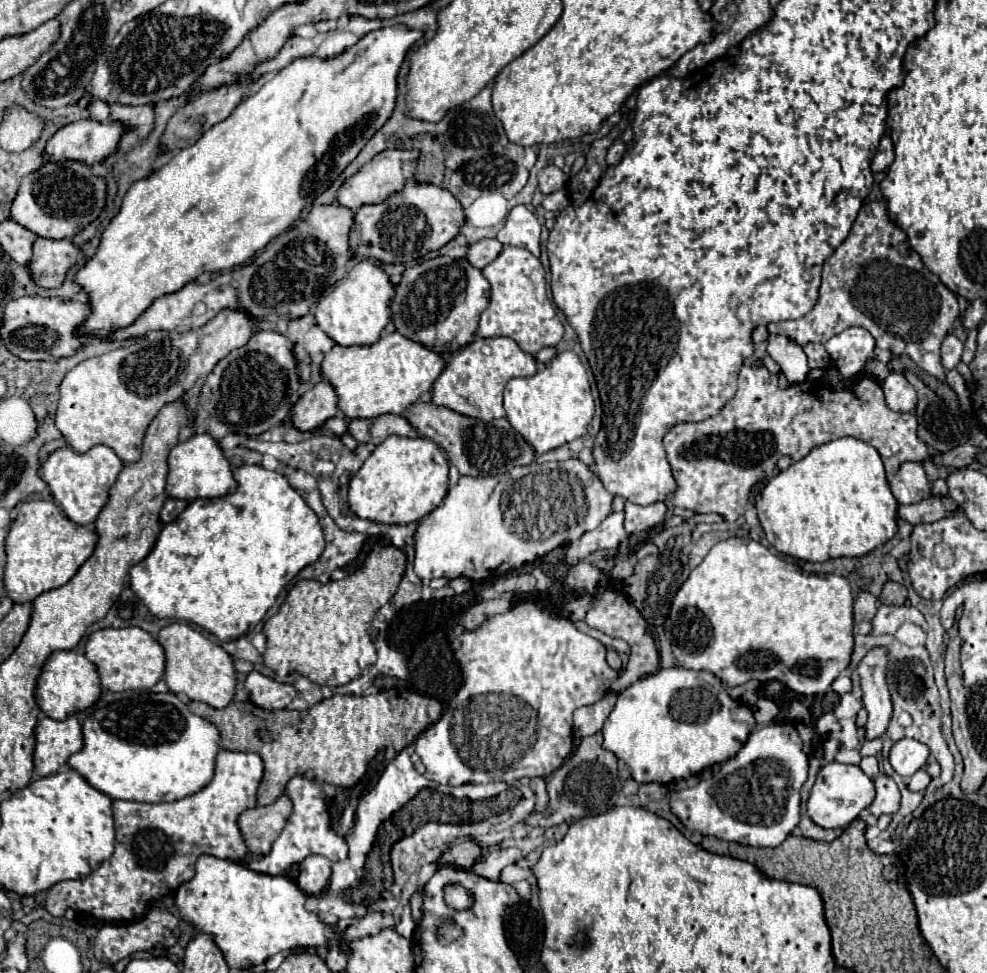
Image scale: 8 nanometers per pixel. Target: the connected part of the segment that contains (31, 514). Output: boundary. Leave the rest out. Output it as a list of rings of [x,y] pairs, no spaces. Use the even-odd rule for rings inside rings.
[[[23,502],[19,506],[17,518],[11,524],[11,530],[5,538],[7,562],[5,562],[5,570],[3,570],[3,584],[5,584],[7,596],[15,604],[23,604],[23,602],[33,602],[43,592],[49,592],[53,588],[67,584],[77,574],[81,564],[91,556],[95,542],[97,542],[97,534],[87,532],[81,526],[77,526],[75,522],[71,522],[67,516],[63,516],[63,512],[59,510],[57,504],[53,504],[53,502]]]

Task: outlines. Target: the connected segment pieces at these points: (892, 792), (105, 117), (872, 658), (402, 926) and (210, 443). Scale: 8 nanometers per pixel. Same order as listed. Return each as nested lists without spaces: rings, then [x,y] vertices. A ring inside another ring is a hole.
[[[877,774],[877,776],[873,778],[873,784],[875,784],[875,792],[877,792],[877,794],[875,794],[873,804],[869,806],[869,812],[871,812],[873,816],[897,812],[901,794],[899,794],[899,788],[897,788],[897,784],[893,782],[893,778],[889,778],[889,776],[885,776],[885,774]]]
[[[91,102],[89,106],[87,106],[87,110],[89,110],[89,116],[93,118],[93,120],[97,120],[97,122],[109,122],[109,104],[107,102]]]
[[[873,648],[859,664],[857,672],[861,676],[861,690],[863,690],[863,706],[869,714],[865,724],[865,738],[875,740],[883,738],[889,720],[891,720],[891,696],[885,684],[885,666],[887,654],[881,648]]]
[[[409,902],[403,906],[401,920],[399,920],[399,924],[395,926],[395,930],[397,930],[403,938],[406,938],[407,940],[412,939],[415,930],[415,922],[413,922],[413,918],[411,918],[411,906]]]
[[[193,434],[189,440],[179,442],[171,452],[169,452],[169,474],[167,474],[167,486],[165,494],[169,498],[177,500],[197,500],[197,498],[221,498],[231,494],[237,488],[237,482],[233,480],[233,472],[229,462],[225,460],[219,444],[209,438],[209,434]]]

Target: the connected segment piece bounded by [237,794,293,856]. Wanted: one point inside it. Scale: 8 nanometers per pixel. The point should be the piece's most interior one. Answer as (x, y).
(260, 826)

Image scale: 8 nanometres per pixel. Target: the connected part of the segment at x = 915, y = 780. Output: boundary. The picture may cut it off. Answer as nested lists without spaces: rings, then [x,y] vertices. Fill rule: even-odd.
[[[921,768],[921,770],[917,770],[917,772],[911,776],[911,780],[909,780],[907,788],[909,788],[909,790],[913,790],[913,792],[919,792],[919,790],[925,790],[929,782],[931,782],[931,776]]]

